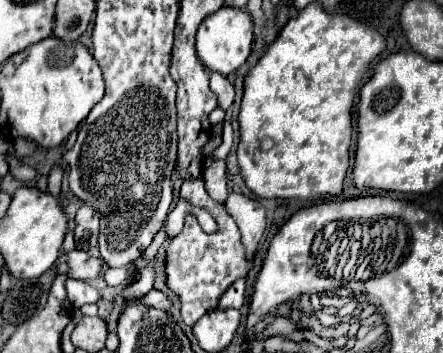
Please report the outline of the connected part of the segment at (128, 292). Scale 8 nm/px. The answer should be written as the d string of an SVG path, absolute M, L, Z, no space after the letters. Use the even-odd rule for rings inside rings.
M151 264L146 266L141 270L140 275L143 275L143 278L140 278L122 290L121 295L125 300L142 298L153 288L155 282L155 278L153 278L153 266Z

